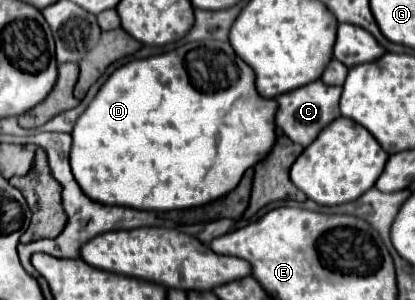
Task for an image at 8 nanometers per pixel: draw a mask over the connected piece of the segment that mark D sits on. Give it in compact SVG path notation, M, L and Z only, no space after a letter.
M197 41L197 43L185 43L169 53L161 53L155 57L147 59L137 59L129 61L123 67L115 69L109 79L101 85L99 93L95 99L89 103L85 113L77 119L75 129L71 131L73 145L71 145L71 169L75 175L75 181L79 183L81 191L103 205L125 205L133 209L147 209L147 211L173 211L173 209L189 209L189 207L199 207L207 205L229 191L237 187L241 181L243 173L259 163L273 147L275 143L275 111L277 111L277 101L275 99L263 99L257 89L255 89L255 73L253 69L243 63L231 45L227 41Z

